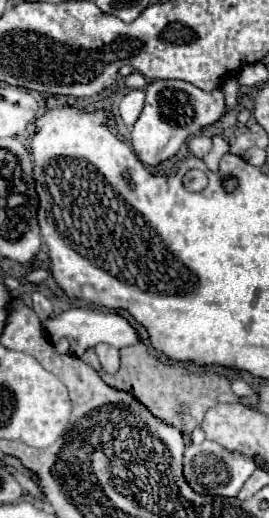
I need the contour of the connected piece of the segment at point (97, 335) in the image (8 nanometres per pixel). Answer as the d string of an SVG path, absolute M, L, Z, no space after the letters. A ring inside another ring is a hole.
M68 309L60 315L52 315L52 317L42 321L42 333L44 333L44 337L50 339L50 343L58 343L60 339L68 339L70 353L76 357L82 357L82 353L86 349L92 349L98 343L108 343L108 345L114 345L118 349L138 343L136 331L132 329L132 325L124 317L120 317L112 311L100 313L94 309Z

